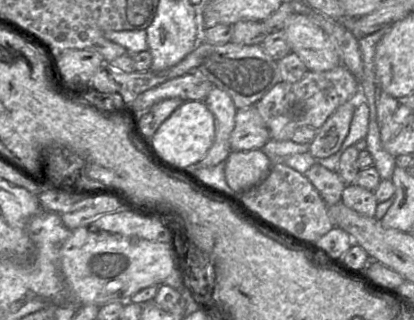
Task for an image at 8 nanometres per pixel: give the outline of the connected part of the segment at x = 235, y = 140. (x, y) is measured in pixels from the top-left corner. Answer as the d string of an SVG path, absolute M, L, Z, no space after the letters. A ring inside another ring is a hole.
M255 105L237 110L230 136L231 151L261 149L269 140L269 131Z

